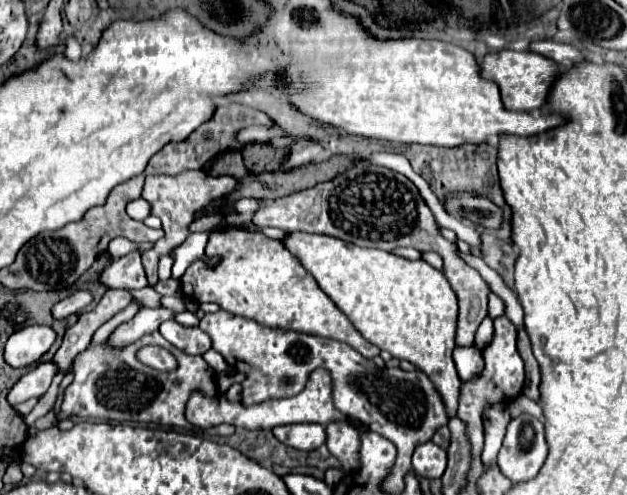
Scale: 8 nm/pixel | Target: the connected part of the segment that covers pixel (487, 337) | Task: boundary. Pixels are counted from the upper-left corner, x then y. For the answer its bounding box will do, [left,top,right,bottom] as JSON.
[475,315,493,349]

